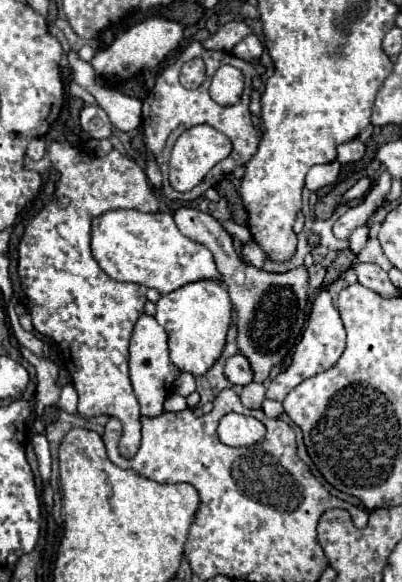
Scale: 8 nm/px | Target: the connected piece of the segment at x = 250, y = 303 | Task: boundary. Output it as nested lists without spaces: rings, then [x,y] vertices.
[[[178,208],[174,212],[174,222],[178,230],[208,246],[214,254],[218,272],[222,274],[222,282],[228,286],[232,304],[238,312],[238,348],[250,360],[254,370],[254,382],[264,382],[270,374],[270,368],[284,360],[284,356],[296,346],[304,320],[306,320],[306,302],[308,302],[308,268],[312,266],[312,256],[308,254],[304,266],[274,274],[254,266],[246,266],[240,262],[230,234],[212,218],[212,214],[196,210],[196,208]]]

